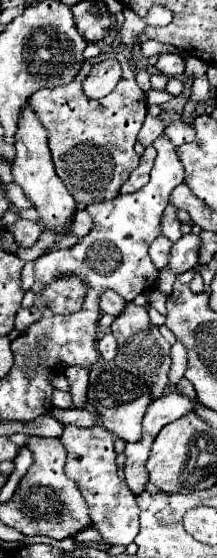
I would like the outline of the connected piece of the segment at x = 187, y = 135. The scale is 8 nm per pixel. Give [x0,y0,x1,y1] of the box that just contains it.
[166,122,196,146]

